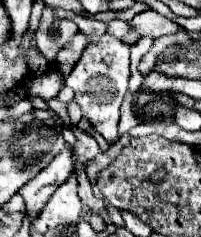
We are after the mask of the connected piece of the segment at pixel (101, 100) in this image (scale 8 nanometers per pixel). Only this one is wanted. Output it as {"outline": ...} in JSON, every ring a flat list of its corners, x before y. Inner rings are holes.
{"outline":[[90,34,88,44,74,64,70,76,66,78,66,86,76,92,76,102,82,108,82,114,90,120,92,125,100,126,102,136,108,144,114,144,118,134,118,120,120,120,120,104,128,92,128,78,130,78,130,46,122,40,114,38,112,34]]}

